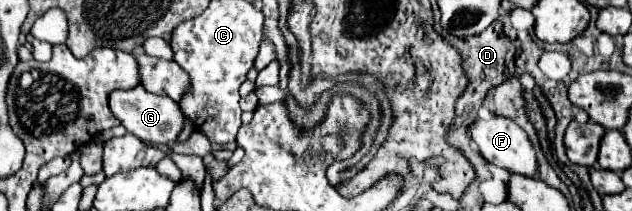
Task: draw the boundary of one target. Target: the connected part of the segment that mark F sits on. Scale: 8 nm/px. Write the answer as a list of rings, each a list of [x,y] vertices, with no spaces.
[[[494,117],[490,121],[478,119],[470,125],[470,137],[474,139],[474,143],[478,145],[482,157],[488,163],[492,163],[500,169],[506,169],[510,173],[524,175],[524,177],[536,177],[538,175],[538,161],[536,161],[534,145],[528,139],[526,131],[522,131],[514,121],[510,121],[506,117]]]

